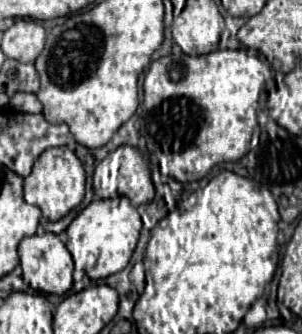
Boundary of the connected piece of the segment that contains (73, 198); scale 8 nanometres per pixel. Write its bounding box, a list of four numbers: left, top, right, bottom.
[25,147,85,221]

